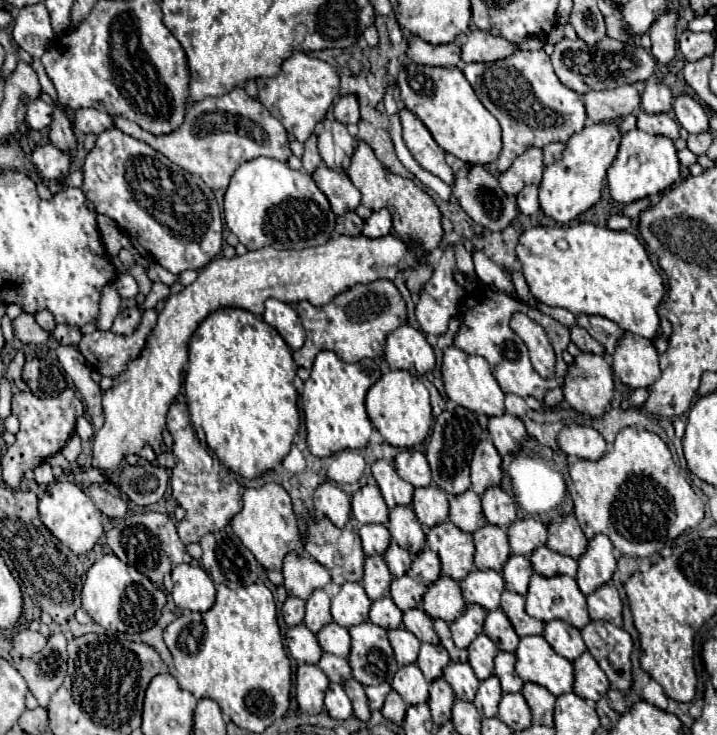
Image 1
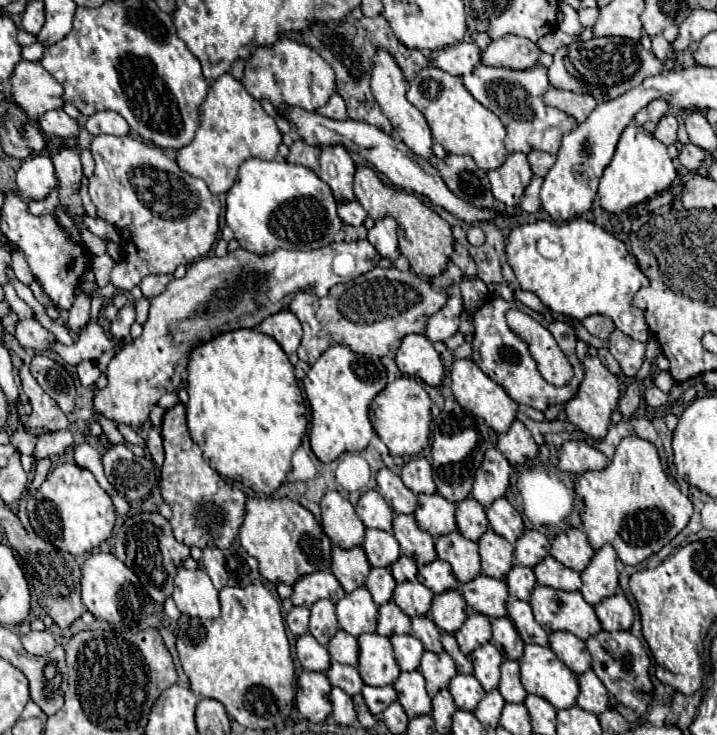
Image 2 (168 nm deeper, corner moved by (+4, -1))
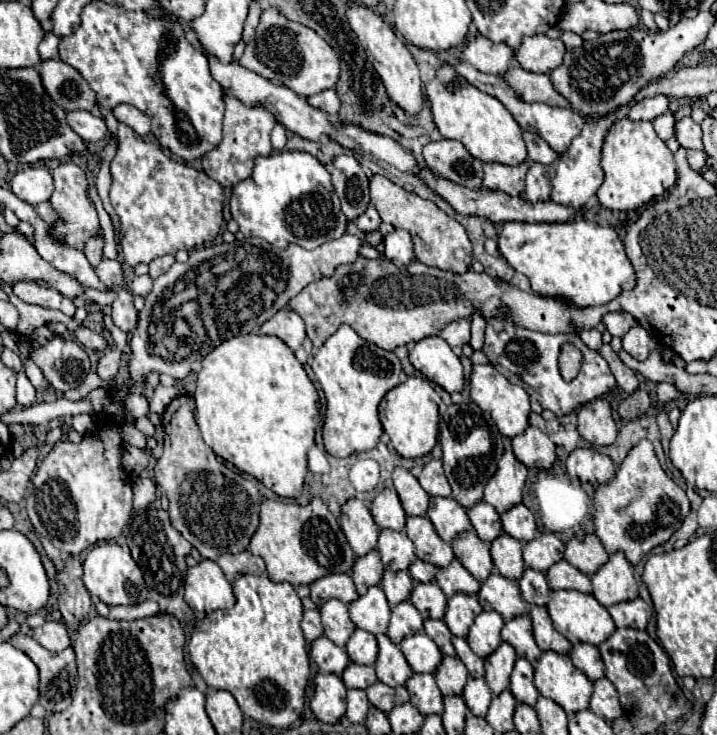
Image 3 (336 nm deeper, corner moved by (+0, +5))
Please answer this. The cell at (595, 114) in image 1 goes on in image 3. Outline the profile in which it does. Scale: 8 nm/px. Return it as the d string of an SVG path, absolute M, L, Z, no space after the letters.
M515 66L503 74L503 80L509 84L509 88L525 102L545 102L549 106L567 108L567 100L551 86L551 80L547 74L535 74L527 72L521 66Z

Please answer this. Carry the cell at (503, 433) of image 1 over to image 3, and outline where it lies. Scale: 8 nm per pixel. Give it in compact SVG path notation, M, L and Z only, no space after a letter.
M529 426L523 434L513 438L513 452L517 460L523 462L527 468L551 470L557 460L555 444L549 440L545 432L533 426Z

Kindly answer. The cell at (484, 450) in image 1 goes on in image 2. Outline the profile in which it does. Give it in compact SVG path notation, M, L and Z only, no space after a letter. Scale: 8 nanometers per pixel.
M489 448L483 456L481 466L475 472L471 496L487 508L495 498L505 496L509 488L511 472L513 468L507 462L507 458L497 448Z

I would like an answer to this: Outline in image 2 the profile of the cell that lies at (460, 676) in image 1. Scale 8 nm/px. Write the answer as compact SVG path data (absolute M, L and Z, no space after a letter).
M457 674L449 682L449 692L457 704L457 708L473 712L479 700L485 696L479 680L473 674Z

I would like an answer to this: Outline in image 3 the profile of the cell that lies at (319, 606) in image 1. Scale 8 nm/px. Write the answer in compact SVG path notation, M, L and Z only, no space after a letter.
M327 600L321 606L321 620L325 626L325 636L337 646L345 646L349 636L355 632L355 624L349 618L349 608L339 600Z

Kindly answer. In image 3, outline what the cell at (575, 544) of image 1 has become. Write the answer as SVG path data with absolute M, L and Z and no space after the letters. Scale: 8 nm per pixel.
M587 534L585 538L571 538L567 542L565 560L583 574L593 576L609 560L609 554L595 534Z

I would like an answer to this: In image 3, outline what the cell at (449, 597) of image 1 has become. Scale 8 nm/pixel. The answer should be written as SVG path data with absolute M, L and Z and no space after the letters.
M455 594L455 596L449 598L445 622L447 622L449 630L453 632L453 636L465 638L465 636L469 634L471 622L473 622L481 612L483 612L483 608L479 606L477 596Z

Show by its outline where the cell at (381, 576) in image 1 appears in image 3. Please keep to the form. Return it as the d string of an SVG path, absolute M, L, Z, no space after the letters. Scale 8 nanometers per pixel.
M387 570L383 576L383 582L381 582L381 588L383 588L389 604L395 606L399 602L409 600L411 590L413 590L413 578L407 572L395 574L395 572Z

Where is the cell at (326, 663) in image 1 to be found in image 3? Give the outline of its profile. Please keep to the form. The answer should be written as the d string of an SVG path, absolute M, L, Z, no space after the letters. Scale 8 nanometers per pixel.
M349 664L347 670L343 672L343 682L347 688L369 688L371 684L377 682L375 668L373 666L361 666L361 664Z

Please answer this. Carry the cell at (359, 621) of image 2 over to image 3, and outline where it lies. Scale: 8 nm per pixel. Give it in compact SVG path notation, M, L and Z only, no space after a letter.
M373 586L365 596L359 596L349 604L349 614L357 628L371 634L385 634L391 618L391 608L383 590L379 586Z

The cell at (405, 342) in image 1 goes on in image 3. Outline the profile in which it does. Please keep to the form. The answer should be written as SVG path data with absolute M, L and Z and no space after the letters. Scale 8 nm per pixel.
M429 336L419 340L409 350L409 360L423 376L439 384L449 394L463 390L465 374L461 360L443 338Z

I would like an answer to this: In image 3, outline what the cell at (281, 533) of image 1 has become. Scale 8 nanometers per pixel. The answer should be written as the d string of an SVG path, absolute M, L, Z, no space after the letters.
M313 498L307 506L299 506L295 502L263 500L261 524L251 538L249 550L265 560L269 578L273 582L291 582L293 586L313 584L315 580L329 574L351 572L357 560L337 518L319 498Z

